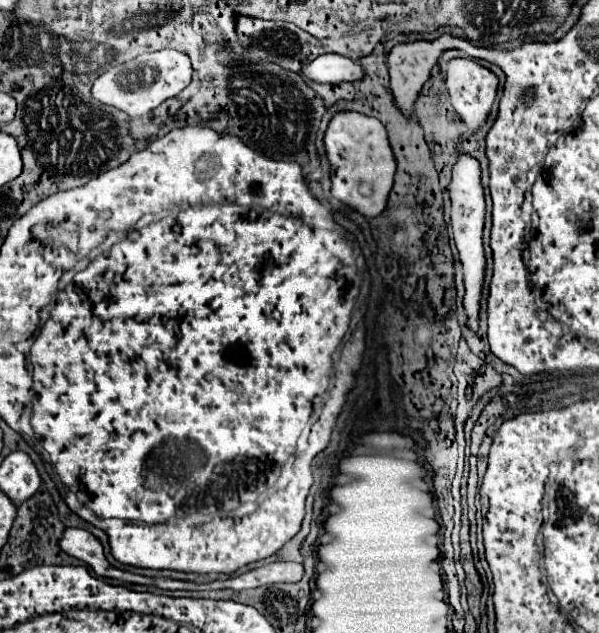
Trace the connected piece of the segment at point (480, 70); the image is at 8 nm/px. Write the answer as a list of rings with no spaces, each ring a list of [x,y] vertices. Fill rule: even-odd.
[[[453,59],[447,67],[447,89],[455,111],[469,127],[479,127],[495,101],[497,77],[473,59]]]

